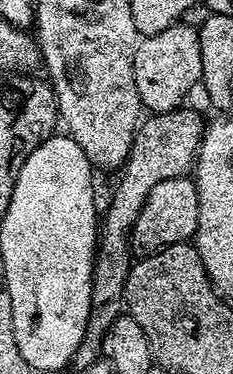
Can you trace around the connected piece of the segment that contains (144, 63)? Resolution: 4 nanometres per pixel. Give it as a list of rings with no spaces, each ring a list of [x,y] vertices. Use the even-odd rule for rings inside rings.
[[[186,23],[173,24],[168,26],[168,30],[160,30],[160,34],[139,39],[134,55],[134,77],[142,107],[147,113],[168,112],[183,107],[193,84],[202,79],[198,28]]]

